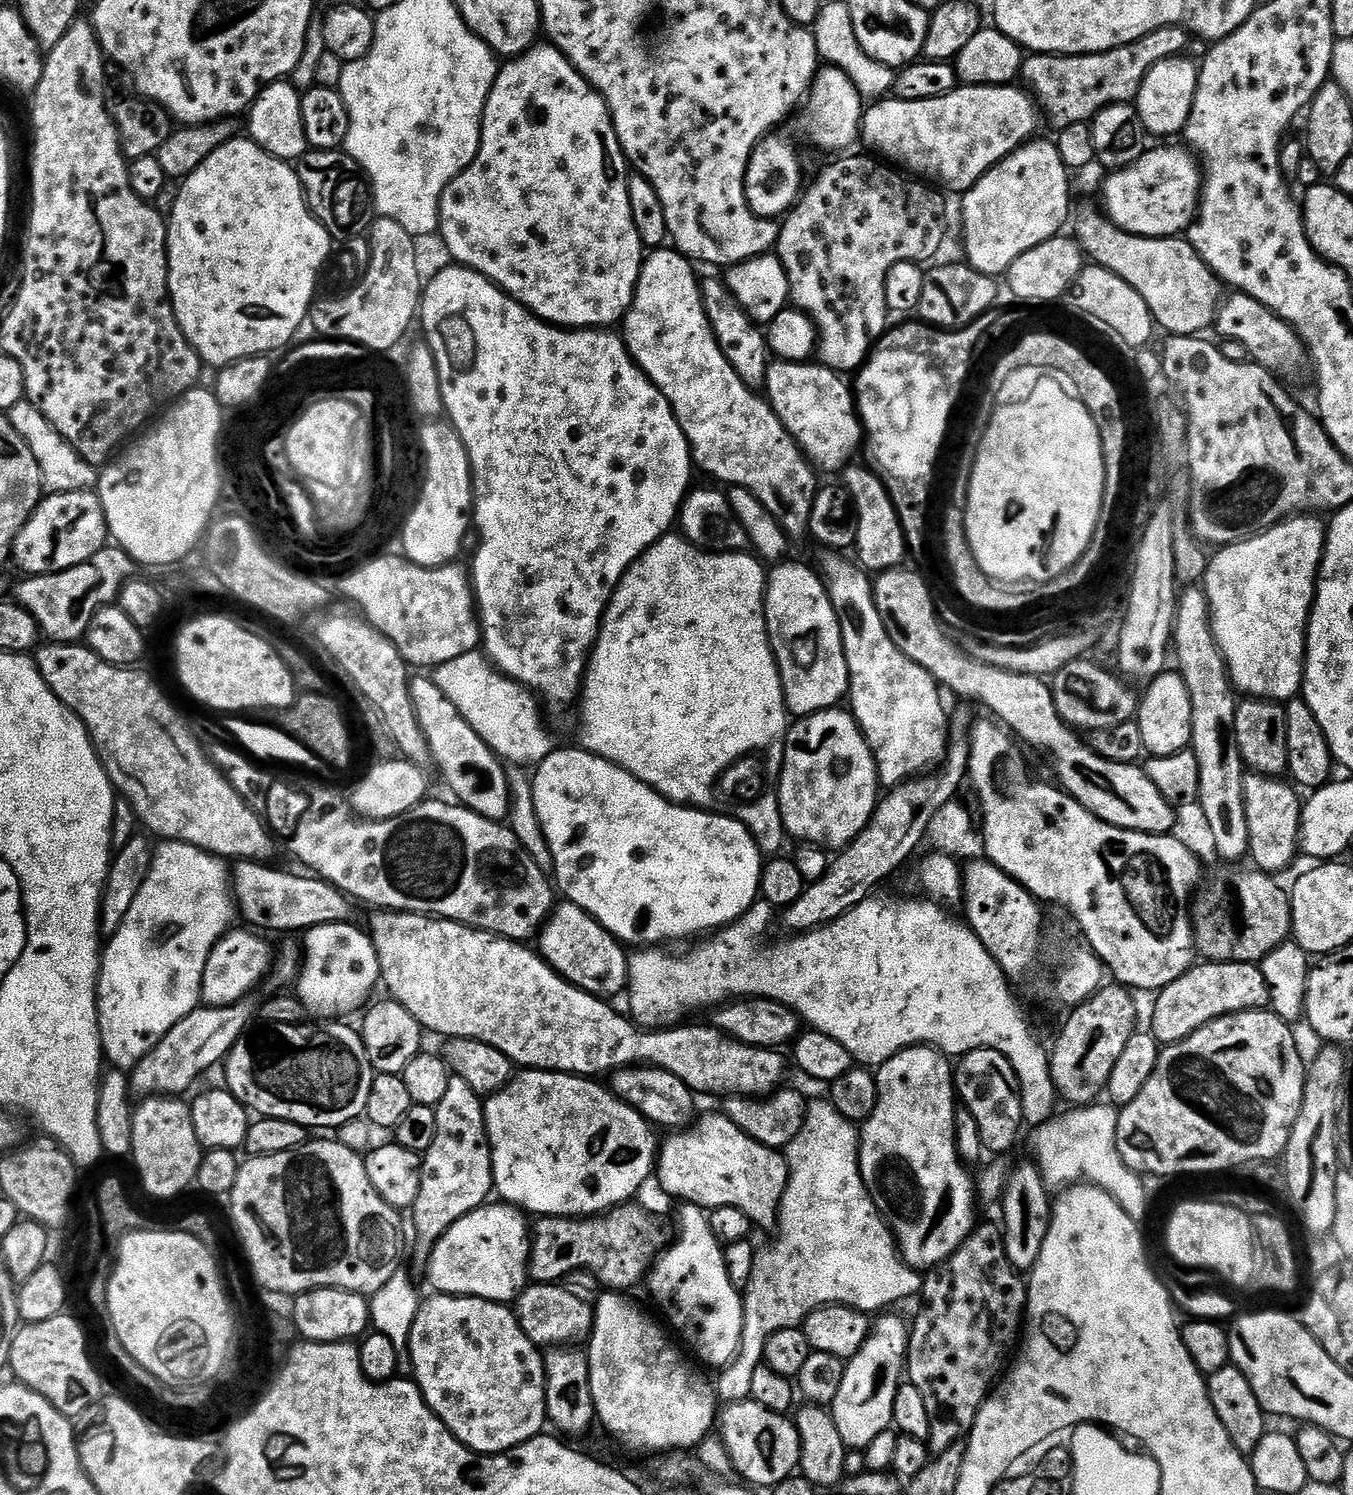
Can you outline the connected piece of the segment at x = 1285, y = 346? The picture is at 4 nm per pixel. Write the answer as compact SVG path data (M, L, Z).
M1233 291L1231 295L1229 300L1227 297L1221 303L1217 311L1215 331L1220 331L1228 340L1237 340L1238 343L1245 344L1249 352L1247 355L1273 374L1284 377L1298 371L1304 364L1304 356L1306 360L1306 345L1296 333L1296 329L1281 316L1276 316L1266 306L1262 306L1262 302L1250 298L1244 292Z

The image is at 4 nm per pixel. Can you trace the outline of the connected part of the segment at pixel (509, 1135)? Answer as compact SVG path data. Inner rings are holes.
M524 1068L517 1071L511 1077L509 1083L505 1084L503 1089L491 1093L483 1101L484 1107L484 1130L486 1133L486 1143L490 1149L491 1155L495 1157L494 1176L497 1181L516 1179L516 1188L520 1192L512 1192L506 1196L507 1203L531 1214L533 1217L585 1217L593 1215L593 1208L598 1209L600 1213L605 1211L605 1204L610 1205L614 1200L622 1200L621 1196L632 1192L632 1188L637 1186L637 1181L644 1178L645 1174L653 1174L654 1165L658 1160L658 1139L652 1131L653 1125L648 1117L640 1112L639 1108L633 1106L627 1099L615 1096L608 1088L603 1088L599 1084L599 1079L589 1078L583 1074L575 1072L554 1072L546 1068ZM535 1184L540 1184L540 1192L528 1192Z

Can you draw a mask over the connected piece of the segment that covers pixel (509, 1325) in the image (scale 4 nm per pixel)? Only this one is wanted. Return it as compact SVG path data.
M437 1291L432 1295L436 1296L430 1297L429 1300L427 1300L427 1298L421 1299L420 1305L416 1310L416 1317L410 1326L406 1355L412 1359L411 1379L420 1388L425 1402L432 1408L432 1413L436 1415L467 1448L471 1448L473 1453L491 1454L501 1451L502 1444L499 1444L499 1440L502 1439L507 1432L512 1432L515 1428L522 1427L523 1424L531 1418L532 1411L536 1408L536 1399L540 1396L540 1387L546 1383L541 1349L524 1332L524 1328L520 1325L519 1315L517 1315L513 1309L511 1312L506 1306L507 1303L498 1300L489 1300L487 1296L473 1296L471 1294L453 1294L450 1292Z

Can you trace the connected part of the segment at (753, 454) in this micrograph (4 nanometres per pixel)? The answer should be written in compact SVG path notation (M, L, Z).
M657 247L645 255L632 306L623 318L622 339L628 346L628 353L670 402L688 439L693 465L699 471L701 468L702 471L725 480L728 486L745 488L754 493L789 537L807 537L808 519L818 491L817 469L804 455L803 448L788 433L772 405L761 393L760 396L756 393L759 391L753 385L746 383L736 373L734 366L720 349L720 343L712 333L712 323L708 321L704 309L702 284L699 279L696 281L693 261L682 252L664 247Z

